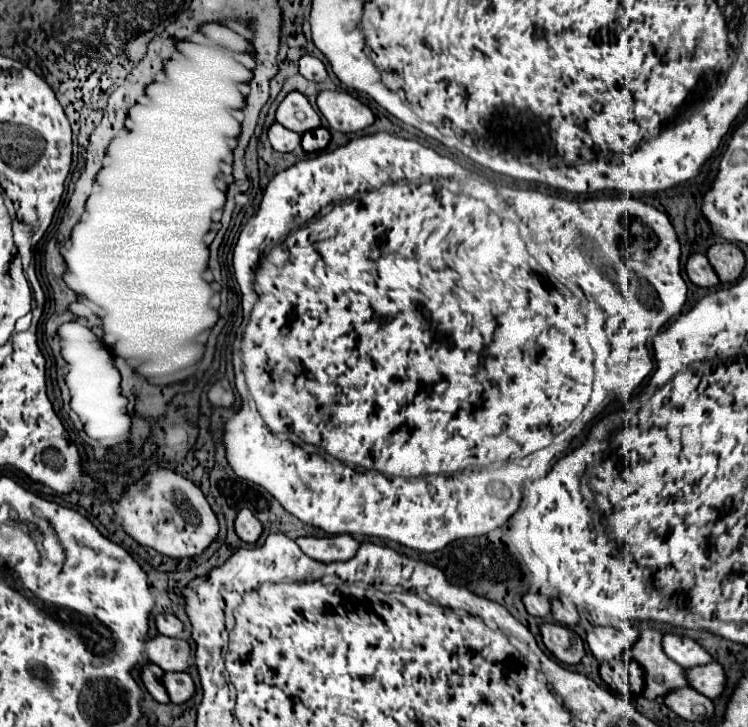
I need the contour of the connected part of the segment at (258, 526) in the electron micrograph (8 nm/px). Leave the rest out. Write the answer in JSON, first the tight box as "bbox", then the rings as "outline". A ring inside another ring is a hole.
{"bbox":[235,510,263,542],"outline":[[[241,510],[235,520],[235,534],[245,542],[257,542],[263,534],[263,524],[257,520],[257,516],[251,510]]]}

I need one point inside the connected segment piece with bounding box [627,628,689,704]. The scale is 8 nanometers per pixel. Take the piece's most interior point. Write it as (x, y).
(662, 675)

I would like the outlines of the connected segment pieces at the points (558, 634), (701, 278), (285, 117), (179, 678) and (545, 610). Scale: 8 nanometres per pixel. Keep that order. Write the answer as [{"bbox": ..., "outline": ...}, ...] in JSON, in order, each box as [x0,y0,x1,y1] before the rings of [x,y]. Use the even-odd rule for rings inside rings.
[{"bbox":[541,624,585,666],"outline":[[[543,624],[541,636],[547,650],[559,662],[575,666],[585,658],[585,644],[573,630],[563,628],[561,624]]]},{"bbox":[685,254,719,288],"outline":[[[691,254],[691,256],[687,258],[685,270],[687,270],[689,280],[691,280],[693,284],[697,284],[697,286],[709,288],[709,286],[717,286],[717,284],[719,284],[719,278],[717,278],[715,270],[711,268],[709,260],[707,260],[703,254]]]},{"bbox":[277,92,321,134],"outline":[[[289,92],[277,108],[277,122],[285,128],[305,134],[321,126],[319,112],[309,104],[307,96],[301,92]]]},{"bbox":[163,672,195,704],"outline":[[[167,672],[163,676],[163,684],[173,704],[183,704],[195,694],[195,682],[187,672]]]},{"bbox":[523,594,551,618],"outline":[[[527,594],[523,596],[523,604],[527,608],[527,612],[535,618],[547,618],[551,614],[551,604],[545,596],[539,594]]]}]

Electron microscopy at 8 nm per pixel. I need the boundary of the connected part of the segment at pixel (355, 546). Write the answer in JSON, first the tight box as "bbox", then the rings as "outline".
{"bbox":[297,536,359,562],"outline":[[[325,536],[325,538],[297,538],[299,548],[319,560],[319,562],[343,562],[351,560],[355,556],[355,550],[359,550],[359,542],[351,536]]]}

